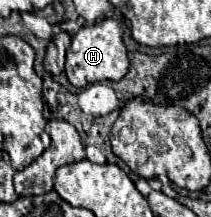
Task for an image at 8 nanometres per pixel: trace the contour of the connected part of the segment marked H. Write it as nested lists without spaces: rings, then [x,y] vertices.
[[[106,18],[92,26],[82,26],[71,38],[66,53],[64,72],[72,86],[84,88],[102,80],[120,80],[128,72],[128,54],[122,42],[122,26],[114,18]]]

